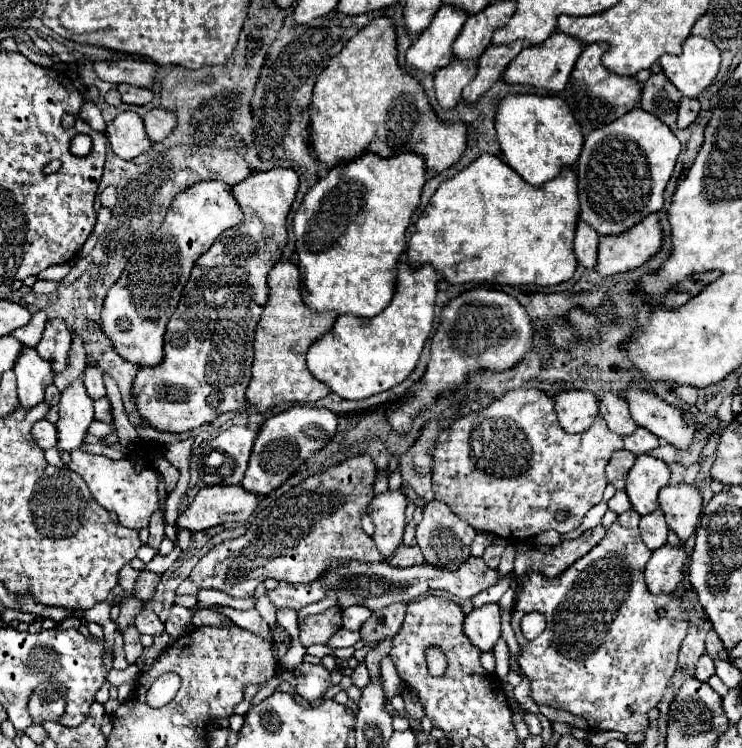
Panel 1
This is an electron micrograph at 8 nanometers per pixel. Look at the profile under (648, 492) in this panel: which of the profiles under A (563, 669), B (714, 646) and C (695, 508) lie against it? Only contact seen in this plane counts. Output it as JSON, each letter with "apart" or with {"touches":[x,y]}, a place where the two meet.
{"A":{"touches":[636,511]},"B":"apart","C":{"touches":[658,494]}}

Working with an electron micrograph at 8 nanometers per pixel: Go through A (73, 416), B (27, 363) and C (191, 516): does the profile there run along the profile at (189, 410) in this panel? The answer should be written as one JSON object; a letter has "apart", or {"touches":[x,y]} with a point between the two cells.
{"A":"apart","B":"apart","C":"apart"}

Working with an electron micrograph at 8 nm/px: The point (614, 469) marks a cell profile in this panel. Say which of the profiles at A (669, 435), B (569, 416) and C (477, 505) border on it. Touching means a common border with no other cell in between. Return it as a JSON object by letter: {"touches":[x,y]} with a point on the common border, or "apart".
{"A":"apart","B":"apart","C":{"touches":[607,464]}}

